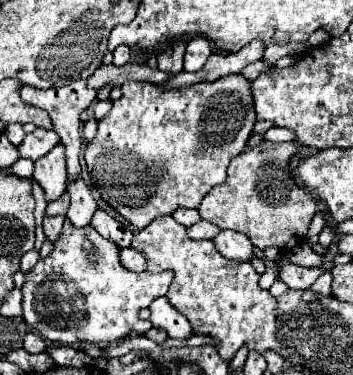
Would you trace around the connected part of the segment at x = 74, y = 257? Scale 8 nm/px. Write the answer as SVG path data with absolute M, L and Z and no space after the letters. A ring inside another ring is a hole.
M66 219L66 221L64 221L64 227L62 227L62 233L60 233L60 241L56 241L52 253L50 253L44 261L38 261L38 263L34 265L32 273L26 275L26 283L24 283L24 287L22 287L24 321L28 323L28 327L32 327L34 331L38 331L40 337L44 337L44 339L48 339L48 341L52 341L52 343L58 343L58 345L68 345L68 347L86 347L86 345L108 347L108 345L118 343L118 341L122 341L124 337L128 337L130 331L136 331L138 335L144 335L144 333L152 327L150 321L142 321L142 319L138 317L138 311L140 311L142 307L148 307L148 305L152 303L152 299L156 299L156 297L160 297L160 295L166 295L166 291L168 291L168 287L170 287L170 283L172 283L172 277L174 277L172 271L162 271L162 273L132 273L132 271L128 271L128 269L122 265L122 261L120 261L120 247L118 247L116 243L104 239L92 225L88 225L88 227L74 227L74 225L70 225L70 221Z

